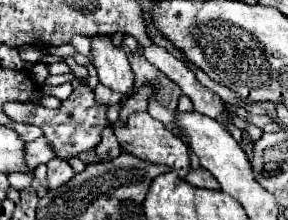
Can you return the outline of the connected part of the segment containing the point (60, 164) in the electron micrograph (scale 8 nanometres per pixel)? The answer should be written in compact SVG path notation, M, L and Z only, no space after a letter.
M52 158L46 166L48 166L48 174L46 174L48 188L58 188L58 186L66 184L66 182L74 176L74 170L72 170L72 166L68 164L68 160Z

